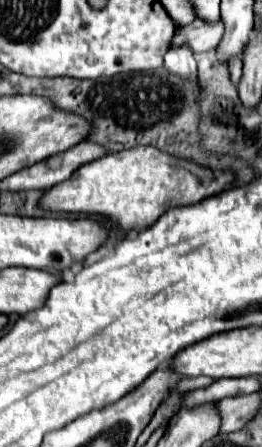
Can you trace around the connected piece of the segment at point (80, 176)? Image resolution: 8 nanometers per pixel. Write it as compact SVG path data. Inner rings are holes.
M137 146L121 150L119 154L105 154L89 164L83 164L65 182L47 190L39 206L53 212L99 214L109 218L121 232L145 230L157 222L167 210L201 202L203 198L223 192L233 182L231 172L211 172L193 162L179 162L151 146Z

